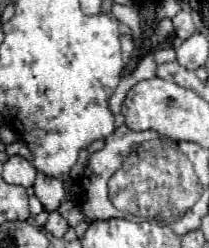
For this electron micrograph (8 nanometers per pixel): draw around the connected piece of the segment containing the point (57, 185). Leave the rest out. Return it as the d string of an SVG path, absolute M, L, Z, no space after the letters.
M37 173L37 179L35 179L33 189L35 189L35 195L43 203L43 209L47 213L57 211L59 205L63 203L63 199L67 197L63 183L59 179L49 177L49 175L43 175L43 173Z

